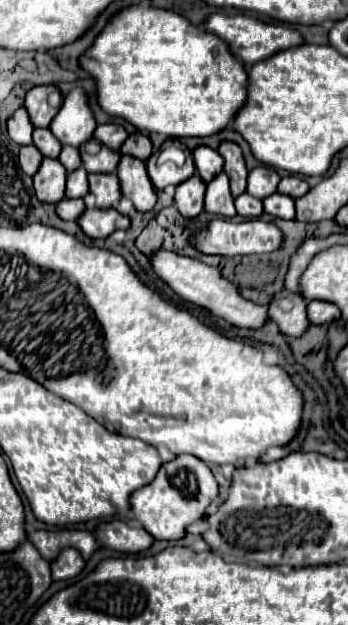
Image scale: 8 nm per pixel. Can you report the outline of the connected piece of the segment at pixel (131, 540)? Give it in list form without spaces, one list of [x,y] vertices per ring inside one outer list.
[[[112,520],[112,522],[106,522],[98,528],[98,540],[108,546],[108,548],[114,548],[118,552],[126,552],[126,554],[138,554],[138,552],[144,552],[152,546],[154,538],[142,530],[142,528],[134,528],[134,526],[128,526],[126,522],[122,520]]]

